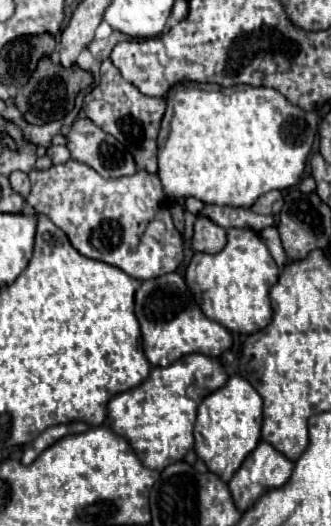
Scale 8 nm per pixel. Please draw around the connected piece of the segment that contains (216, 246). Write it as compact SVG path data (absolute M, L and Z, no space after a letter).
M197 217L195 221L195 235L191 239L191 245L195 251L199 253L219 253L225 247L227 239L225 239L225 229L221 229L219 225L215 225L213 221L205 219L205 217Z

